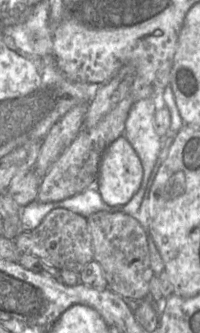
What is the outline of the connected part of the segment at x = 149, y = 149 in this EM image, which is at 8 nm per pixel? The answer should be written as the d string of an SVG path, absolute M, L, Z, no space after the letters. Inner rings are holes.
M153 97L135 102L130 109L123 135L140 158L143 178L131 200L124 205L113 206L113 212L120 211L137 218L148 180L162 147L162 138L155 131L155 112Z

